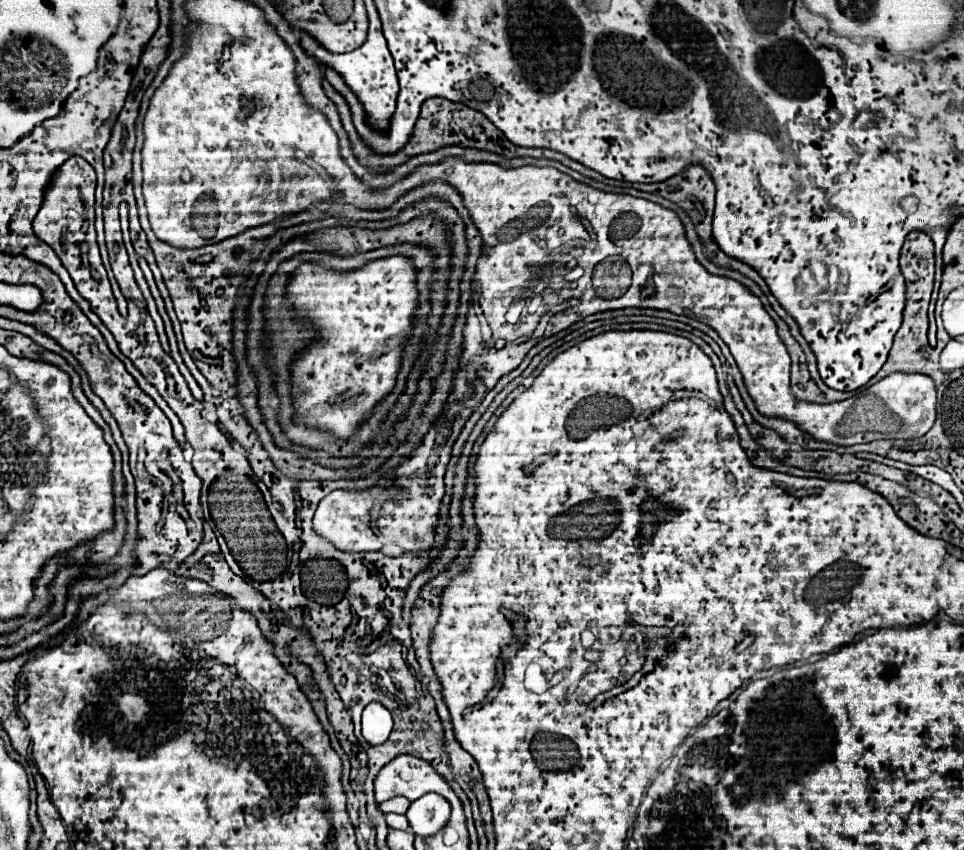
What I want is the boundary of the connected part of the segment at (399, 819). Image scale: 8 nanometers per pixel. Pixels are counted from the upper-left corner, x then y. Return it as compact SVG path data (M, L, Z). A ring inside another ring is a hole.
M390 813L390 815L386 815L386 823L388 823L388 827L392 827L392 829L410 831L410 823L408 823L406 815L394 815L394 813Z

